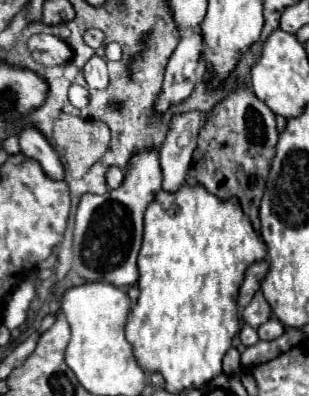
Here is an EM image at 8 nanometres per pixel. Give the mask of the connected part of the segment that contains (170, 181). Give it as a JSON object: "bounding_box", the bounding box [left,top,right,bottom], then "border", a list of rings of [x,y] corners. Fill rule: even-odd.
{"bounding_box":[160,111,204,193],"border":[[[200,111],[172,115],[170,131],[166,133],[166,141],[160,147],[164,191],[174,193],[186,181],[186,171],[190,167],[192,153],[196,149],[196,139],[198,139],[202,121],[204,121],[204,115]]]}

